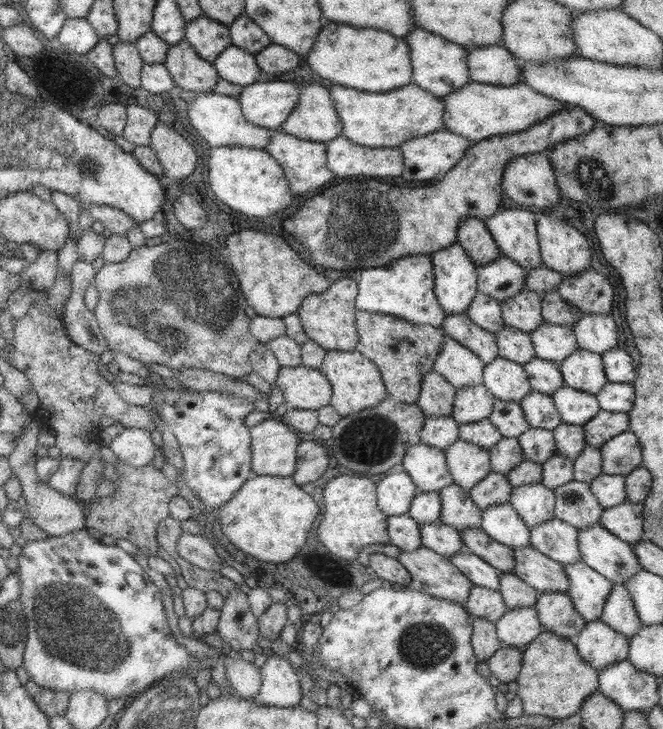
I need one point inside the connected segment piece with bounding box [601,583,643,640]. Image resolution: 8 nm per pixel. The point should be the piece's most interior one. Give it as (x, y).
(619, 612)

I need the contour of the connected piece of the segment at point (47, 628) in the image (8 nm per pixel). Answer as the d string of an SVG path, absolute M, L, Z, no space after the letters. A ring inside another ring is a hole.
M86 526L59 537L27 541L17 559L19 596L28 626L23 667L29 679L43 688L68 694L94 690L110 702L134 692L143 693L162 679L180 672L195 675L206 667L212 670L210 658L199 660L176 641L168 626L160 589L150 581L137 559L117 545L110 546L92 537ZM129 572L143 576L146 585L142 591L128 585L126 574Z

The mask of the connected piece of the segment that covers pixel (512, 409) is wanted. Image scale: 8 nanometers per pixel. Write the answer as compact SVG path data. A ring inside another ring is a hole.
M495 399L489 418L503 437L520 438L529 428L524 411L518 401Z

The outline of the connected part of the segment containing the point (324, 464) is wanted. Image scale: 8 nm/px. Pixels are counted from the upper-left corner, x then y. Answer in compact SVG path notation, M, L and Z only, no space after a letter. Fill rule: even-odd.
M303 440L298 445L298 461L293 481L298 484L318 480L328 468L328 454L316 441Z

